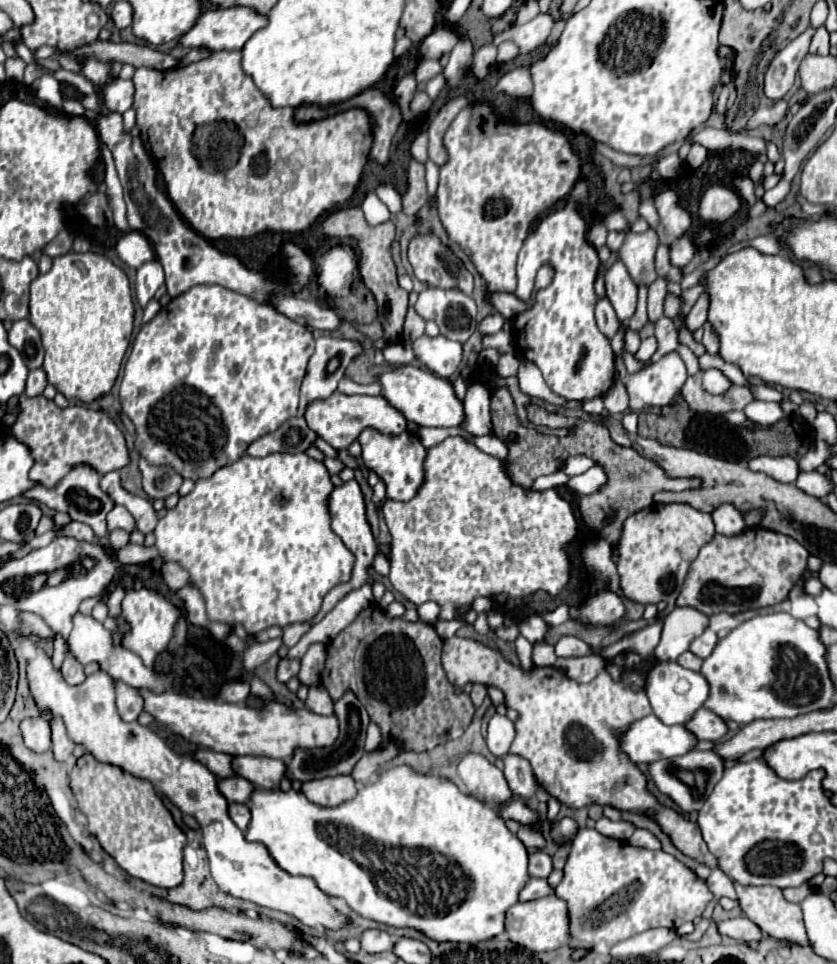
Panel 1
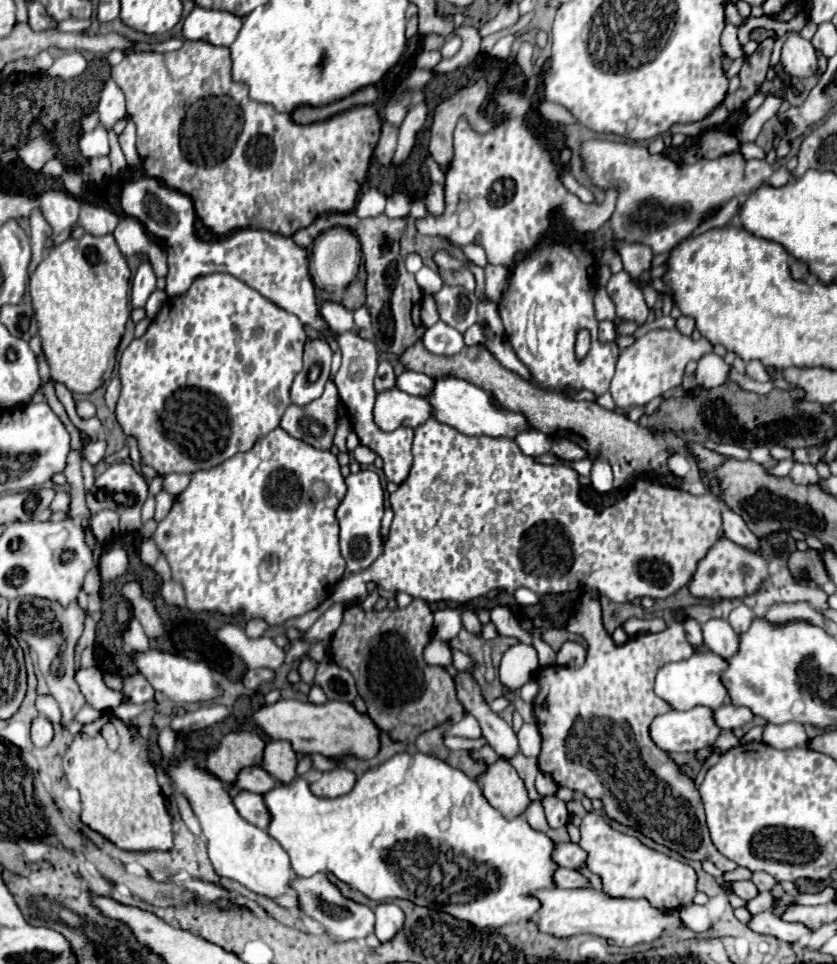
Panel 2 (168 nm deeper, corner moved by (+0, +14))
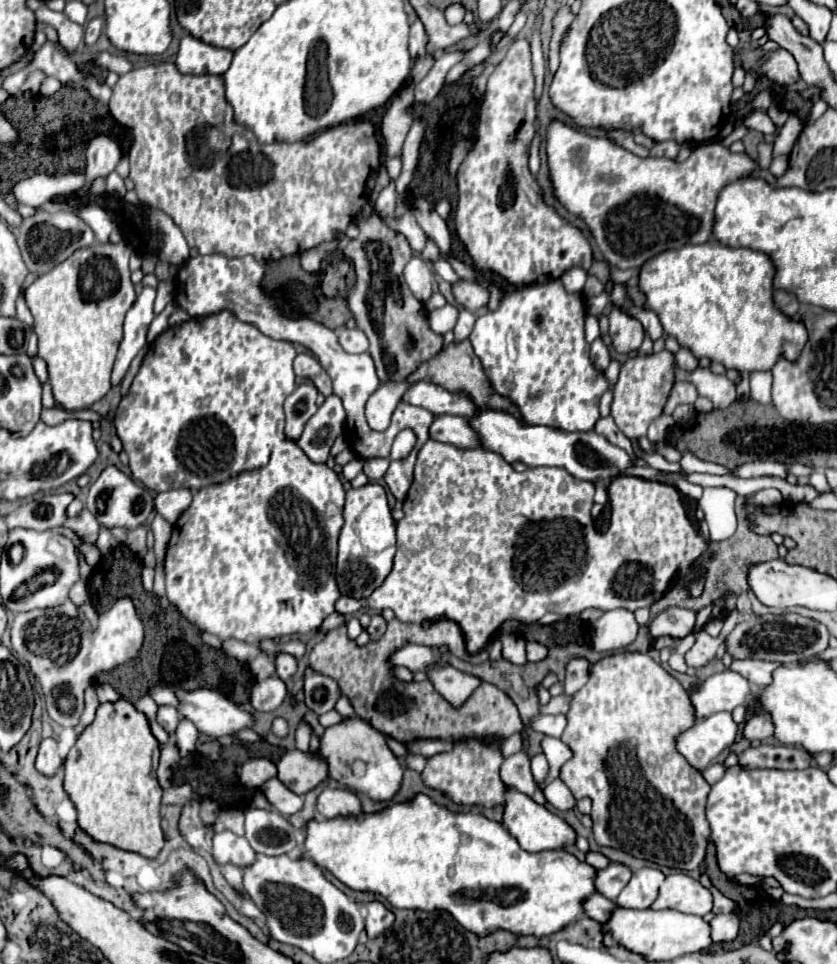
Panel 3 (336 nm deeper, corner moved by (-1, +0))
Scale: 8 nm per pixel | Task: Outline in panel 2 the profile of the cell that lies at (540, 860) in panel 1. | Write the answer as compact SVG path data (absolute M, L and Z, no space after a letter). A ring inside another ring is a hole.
M556 842L552 850L552 860L564 868L578 868L578 866L586 866L584 864L586 852L582 852L582 848L574 842Z

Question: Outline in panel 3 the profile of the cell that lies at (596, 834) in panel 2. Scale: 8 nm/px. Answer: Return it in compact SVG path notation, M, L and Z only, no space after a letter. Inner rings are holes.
M675 874L665 878L659 896L651 908L653 910L671 908L685 914L705 916L713 908L713 894L711 890L703 888L695 878L687 874Z

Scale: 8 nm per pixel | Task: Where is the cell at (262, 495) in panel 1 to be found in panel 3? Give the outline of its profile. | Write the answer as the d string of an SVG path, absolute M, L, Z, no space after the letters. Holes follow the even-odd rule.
M283 440L275 450L271 452L269 464L261 466L259 470L243 472L227 482L207 486L203 490L197 490L193 494L191 506L179 516L179 520L173 526L173 536L167 548L165 556L165 584L167 584L167 598L169 602L181 612L185 620L195 624L199 630L211 632L219 636L221 640L227 638L237 638L247 644L259 644L265 638L275 638L275 636L287 636L287 634L307 634L317 630L323 620L335 612L335 602L341 596L337 590L335 582L335 558L337 558L337 538L343 526L343 518L337 516L327 516L327 504L337 504L337 508L343 506L345 502L345 490L339 480L339 476L327 468L325 464L315 464L307 458L307 454L291 440Z

